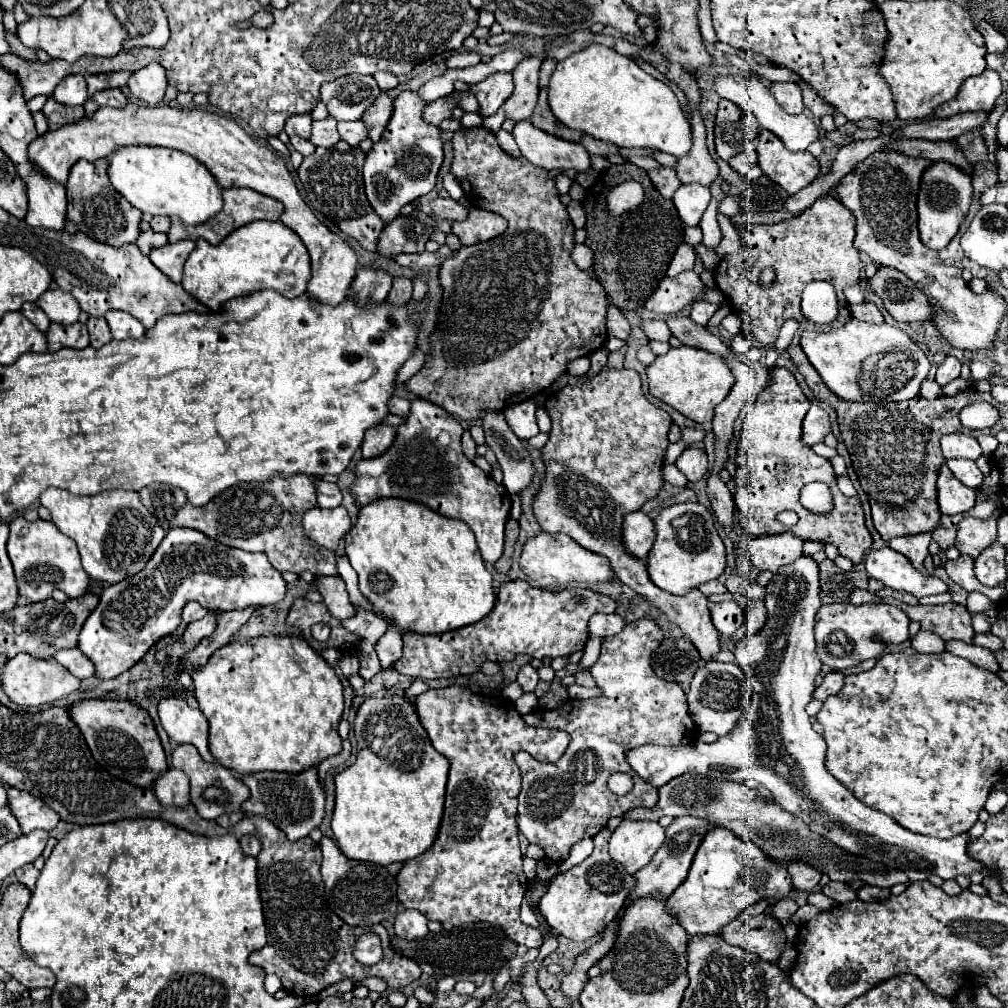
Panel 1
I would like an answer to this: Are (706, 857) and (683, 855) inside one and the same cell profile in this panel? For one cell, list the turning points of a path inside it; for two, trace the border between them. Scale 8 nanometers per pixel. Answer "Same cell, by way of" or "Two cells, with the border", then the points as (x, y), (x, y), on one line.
Two cells, with the border (671, 893), (674, 893), (675, 889), (678, 889), (679, 885), (686, 881), (689, 869), (693, 864), (693, 859), (705, 835), (715, 829), (716, 826)

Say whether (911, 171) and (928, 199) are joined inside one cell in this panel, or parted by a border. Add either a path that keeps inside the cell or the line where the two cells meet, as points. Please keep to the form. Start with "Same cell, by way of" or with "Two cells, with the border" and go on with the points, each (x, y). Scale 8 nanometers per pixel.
Two cells, with the border (936, 162), (923, 173), (923, 178), (921, 179), (917, 201), (917, 227), (919, 228), (923, 245), (938, 252)

